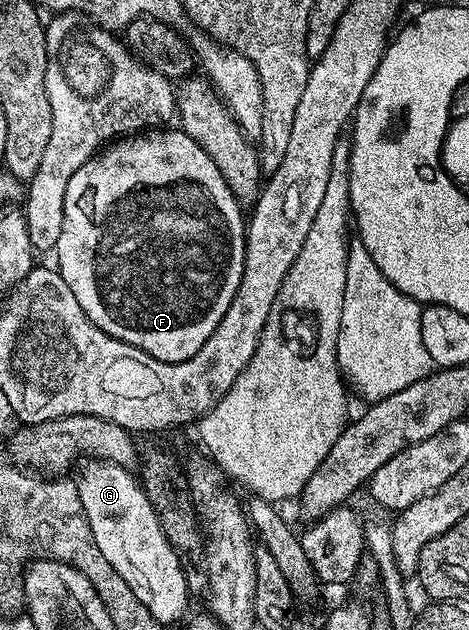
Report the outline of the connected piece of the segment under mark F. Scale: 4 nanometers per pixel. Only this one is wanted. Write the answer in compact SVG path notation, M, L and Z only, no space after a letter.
M155 127L139 131L133 135L123 136L94 154L89 161L68 179L68 191L64 191L64 227L60 227L60 239L56 248L58 274L68 283L72 295L76 295L76 303L84 307L84 315L100 327L108 335L128 343L132 347L140 347L148 355L161 361L183 361L200 347L216 331L220 319L224 319L224 311L232 303L236 291L240 287L240 279L244 275L246 266L246 226L247 218L244 216L243 206L232 195L224 175L220 175L220 167L212 163L208 151L196 143L188 134L178 127Z

